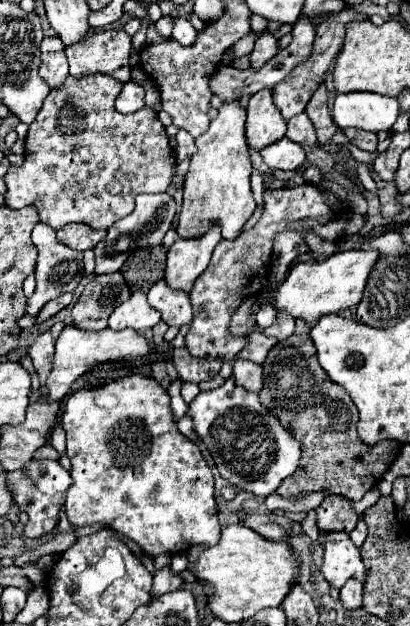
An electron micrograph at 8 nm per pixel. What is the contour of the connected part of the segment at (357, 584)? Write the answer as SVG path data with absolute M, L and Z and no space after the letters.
M349 579L343 587L341 587L341 603L347 609L359 609L361 607L361 595L363 595L363 583L359 579Z

